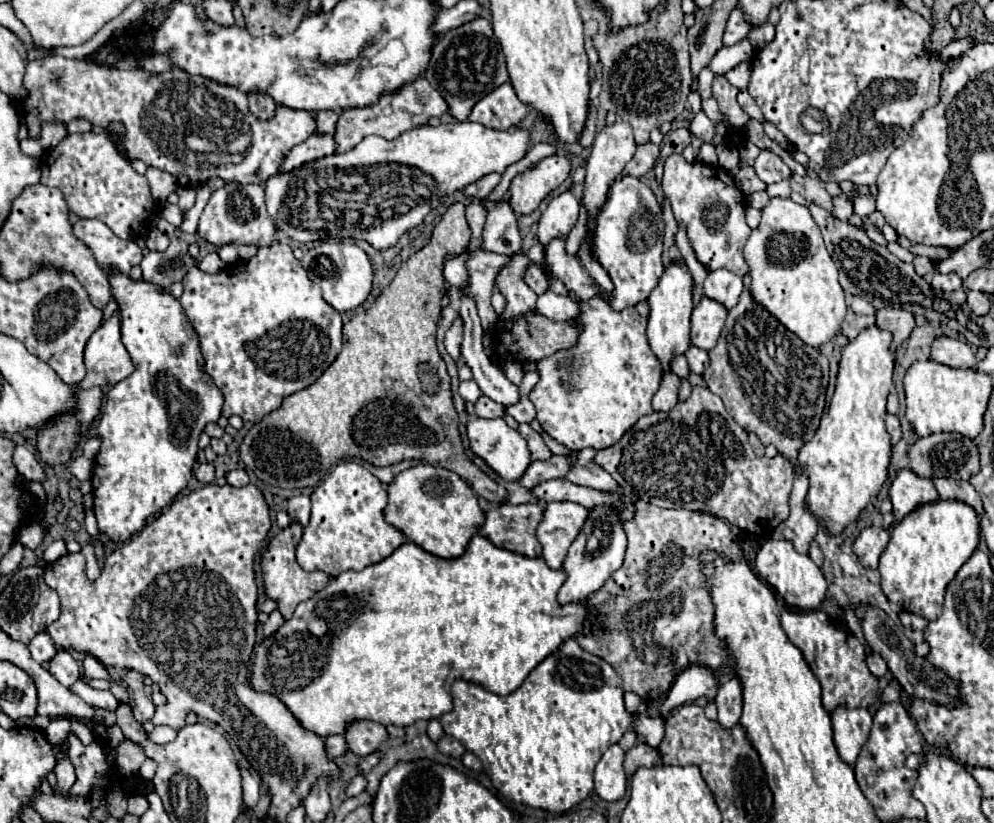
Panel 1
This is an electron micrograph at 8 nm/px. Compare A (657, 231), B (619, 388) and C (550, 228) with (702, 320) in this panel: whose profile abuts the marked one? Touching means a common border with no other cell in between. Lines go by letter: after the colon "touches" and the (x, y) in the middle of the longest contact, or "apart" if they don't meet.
A: apart
B: apart
C: apart

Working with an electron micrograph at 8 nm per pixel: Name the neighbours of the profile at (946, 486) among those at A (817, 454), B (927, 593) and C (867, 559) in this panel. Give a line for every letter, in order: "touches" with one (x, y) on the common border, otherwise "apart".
A: apart
B: touches (962, 501)
C: apart

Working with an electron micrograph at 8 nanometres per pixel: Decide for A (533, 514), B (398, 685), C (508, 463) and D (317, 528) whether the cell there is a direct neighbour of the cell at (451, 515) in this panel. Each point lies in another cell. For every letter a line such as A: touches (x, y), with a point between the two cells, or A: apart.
A: touches (483, 522)
B: touches (437, 555)
C: apart
D: touches (390, 523)

